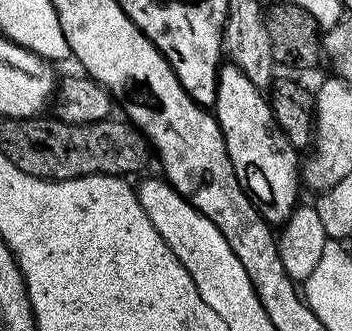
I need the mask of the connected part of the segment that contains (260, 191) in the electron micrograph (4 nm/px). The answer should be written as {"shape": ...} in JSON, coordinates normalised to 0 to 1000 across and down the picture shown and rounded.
{"shape":[[[662,193],[619,202],[619,263],[602,341],[619,360],[619,381],[670,520],[682,568],[710,595],[710,613],[739,640],[753,671],[807,677],[824,644],[849,619],[852,465],[821,432],[818,411],[778,366],[776,326],[759,287],[682,205]]]}

